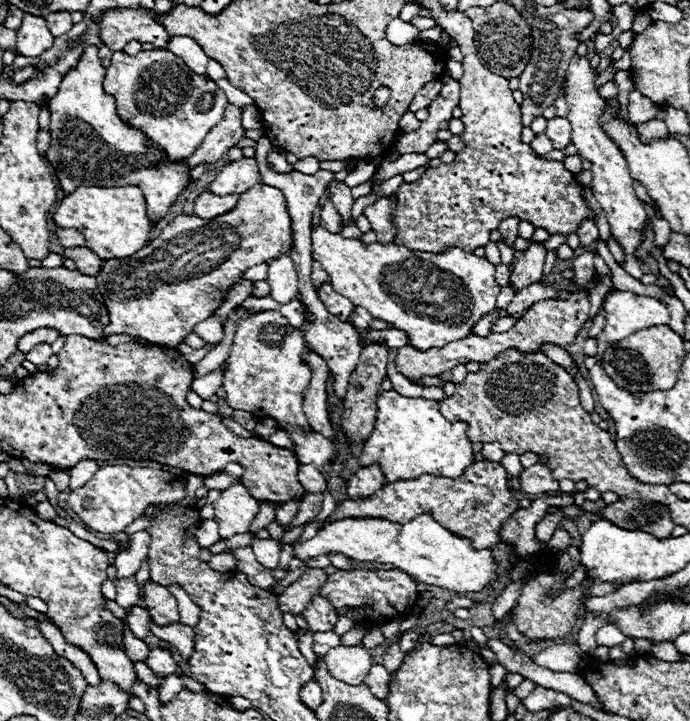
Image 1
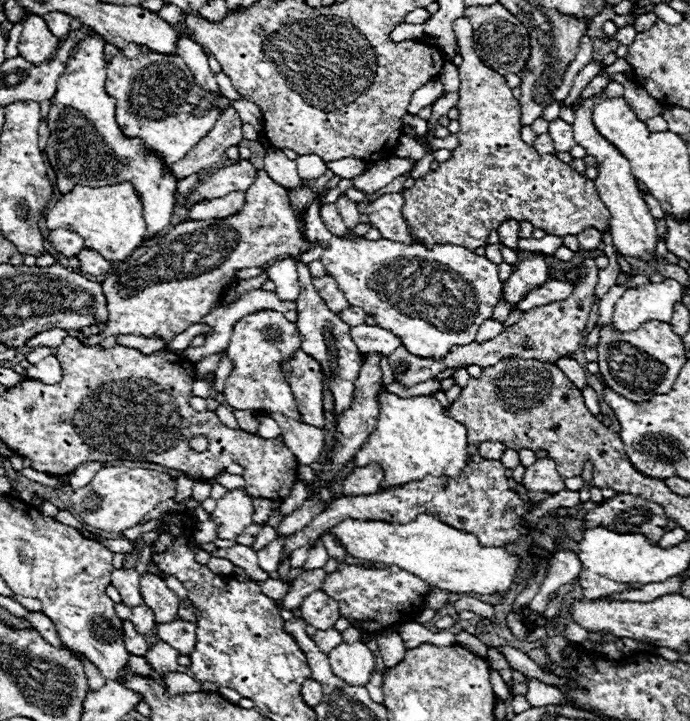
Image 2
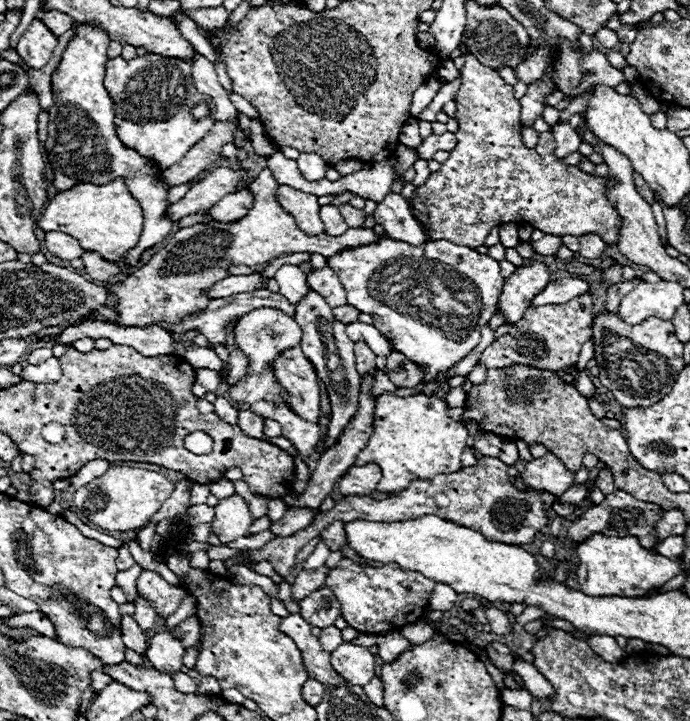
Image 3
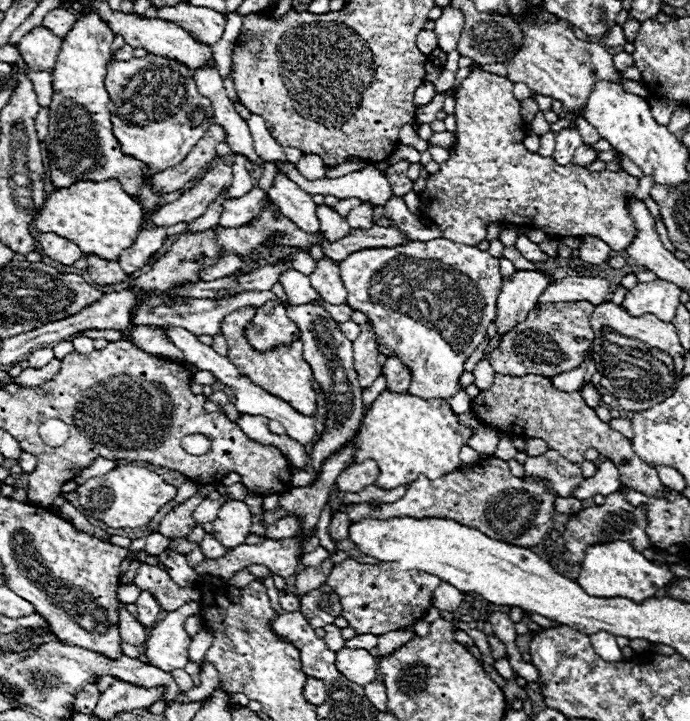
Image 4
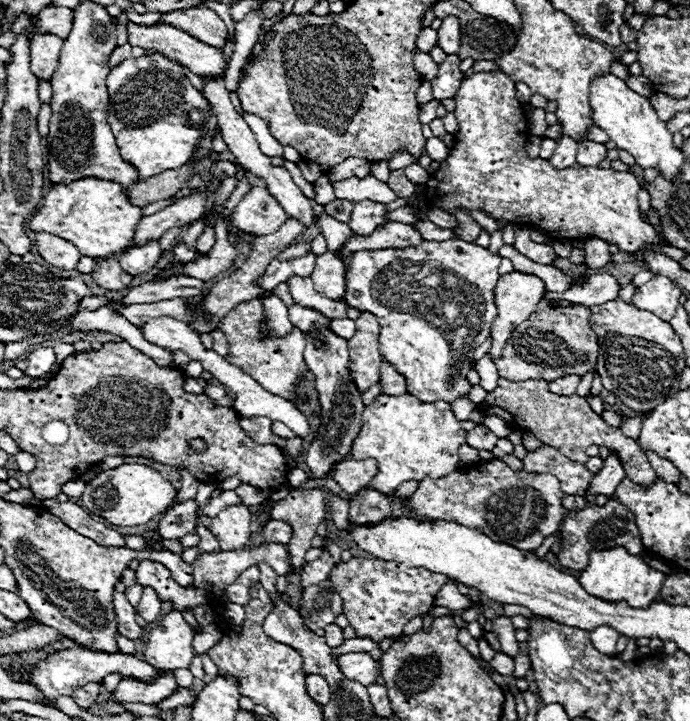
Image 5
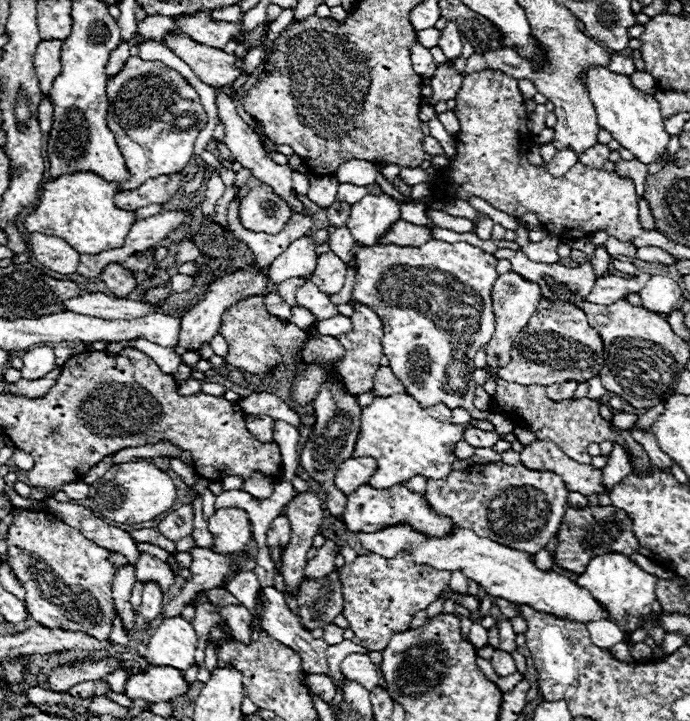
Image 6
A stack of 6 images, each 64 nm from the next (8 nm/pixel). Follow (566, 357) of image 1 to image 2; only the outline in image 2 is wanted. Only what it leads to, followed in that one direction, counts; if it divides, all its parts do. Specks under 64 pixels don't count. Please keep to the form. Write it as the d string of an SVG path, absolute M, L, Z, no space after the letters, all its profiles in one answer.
M558 358L558 368L582 390L588 382L586 382L586 372L584 368L574 360L574 358Z

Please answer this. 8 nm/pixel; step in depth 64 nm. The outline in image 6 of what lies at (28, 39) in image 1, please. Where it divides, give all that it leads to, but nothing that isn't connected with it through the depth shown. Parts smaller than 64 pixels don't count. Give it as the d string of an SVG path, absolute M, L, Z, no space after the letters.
M42 40L36 48L36 56L34 56L34 70L40 82L40 90L44 94L50 92L54 78L60 74L60 48L62 48L62 40Z

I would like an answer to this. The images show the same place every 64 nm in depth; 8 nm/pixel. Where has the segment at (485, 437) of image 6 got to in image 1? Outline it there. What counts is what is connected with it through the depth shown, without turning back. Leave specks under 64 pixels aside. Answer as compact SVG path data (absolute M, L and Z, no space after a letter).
M494 442L494 444L484 444L482 456L484 456L486 460L490 460L490 462L500 462L500 460L504 458L504 450L500 448L498 442Z

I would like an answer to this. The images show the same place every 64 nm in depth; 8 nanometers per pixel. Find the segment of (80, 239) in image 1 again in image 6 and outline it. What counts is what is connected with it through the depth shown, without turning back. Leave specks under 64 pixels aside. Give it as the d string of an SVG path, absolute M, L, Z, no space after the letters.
M34 232L30 234L30 252L40 264L60 274L74 274L80 254L62 238Z

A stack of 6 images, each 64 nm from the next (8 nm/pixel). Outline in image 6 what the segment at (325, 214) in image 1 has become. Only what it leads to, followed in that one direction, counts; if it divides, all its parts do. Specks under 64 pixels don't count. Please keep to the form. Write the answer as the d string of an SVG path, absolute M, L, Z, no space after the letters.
M328 226L328 244L330 244L330 250L334 252L334 254L338 254L338 258L342 258L344 262L350 262L352 266L354 266L354 252L352 252L352 248L354 248L354 238L352 238L352 234L350 234L350 230L346 228L346 226L340 226L340 228L336 228L336 226Z

